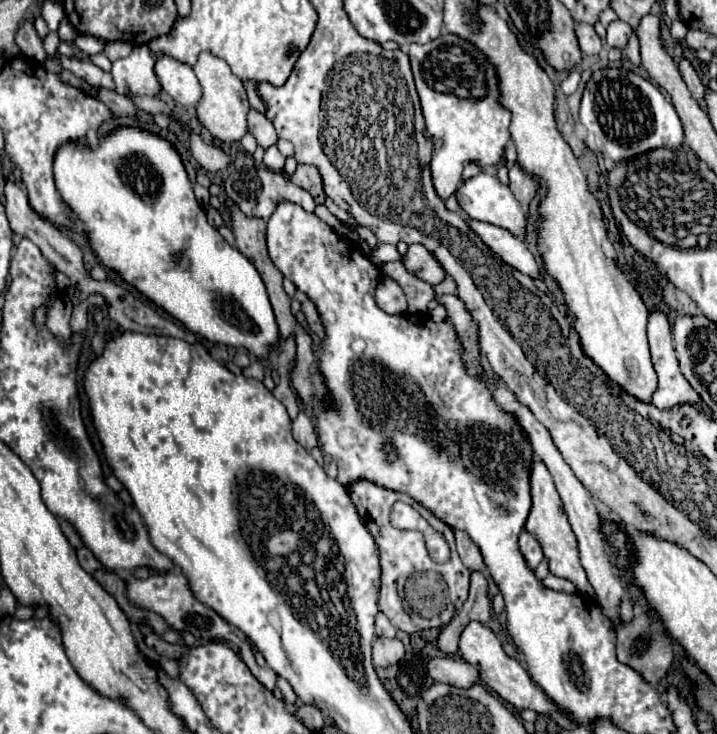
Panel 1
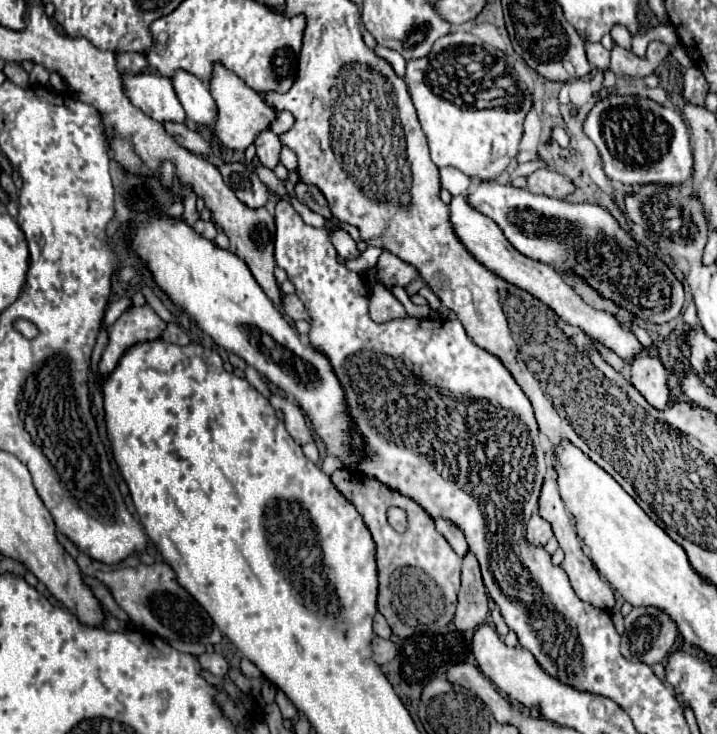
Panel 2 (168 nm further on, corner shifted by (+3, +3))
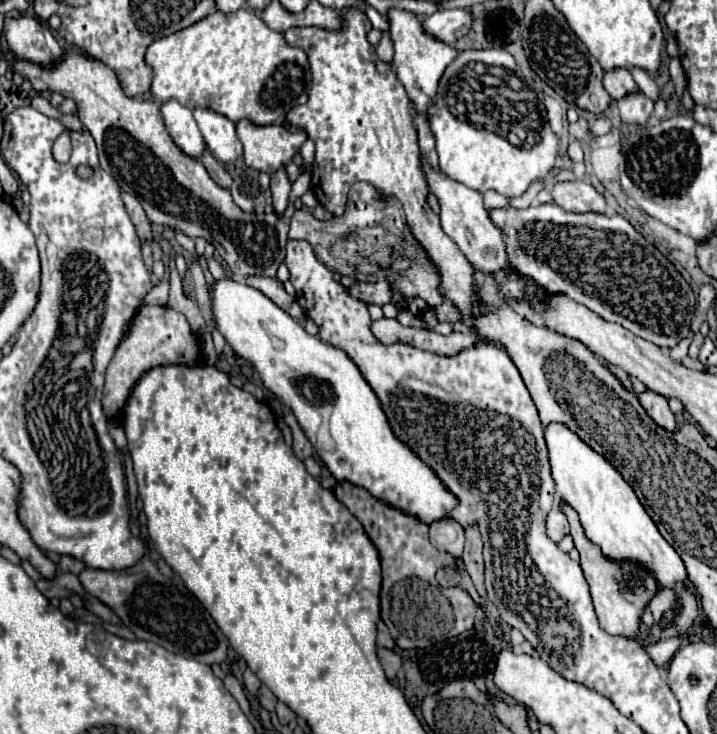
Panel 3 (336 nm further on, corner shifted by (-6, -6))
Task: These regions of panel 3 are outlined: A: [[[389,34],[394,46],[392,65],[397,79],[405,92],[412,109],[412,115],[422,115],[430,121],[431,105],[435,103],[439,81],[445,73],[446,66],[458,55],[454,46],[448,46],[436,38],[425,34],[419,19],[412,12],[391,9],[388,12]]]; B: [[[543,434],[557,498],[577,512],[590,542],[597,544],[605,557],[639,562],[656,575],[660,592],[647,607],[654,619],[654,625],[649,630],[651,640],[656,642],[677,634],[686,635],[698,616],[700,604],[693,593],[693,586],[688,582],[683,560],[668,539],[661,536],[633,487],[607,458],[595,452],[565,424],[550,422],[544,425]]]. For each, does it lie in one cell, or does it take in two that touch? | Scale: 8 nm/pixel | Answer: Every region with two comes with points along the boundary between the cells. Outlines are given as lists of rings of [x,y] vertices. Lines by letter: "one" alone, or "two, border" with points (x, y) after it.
A: one
B: two, border (687, 582), (677, 581), (672, 586), (660, 589)

